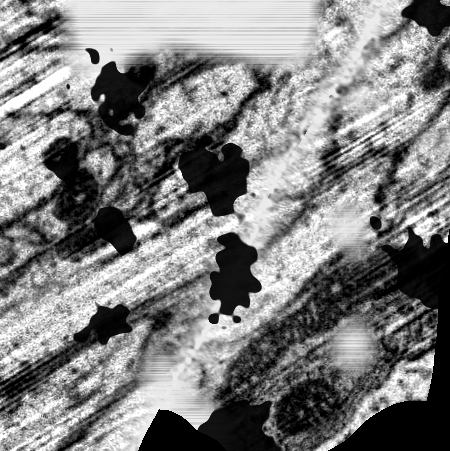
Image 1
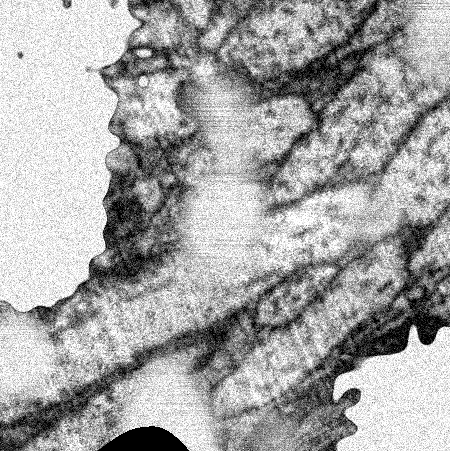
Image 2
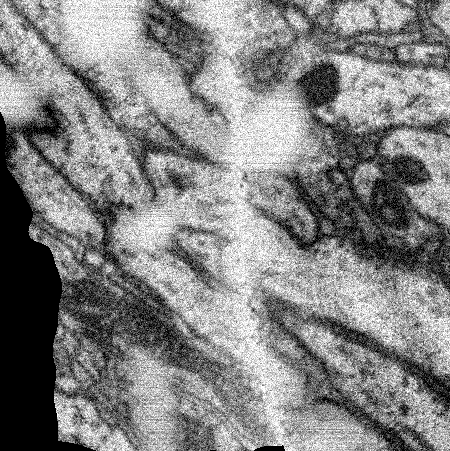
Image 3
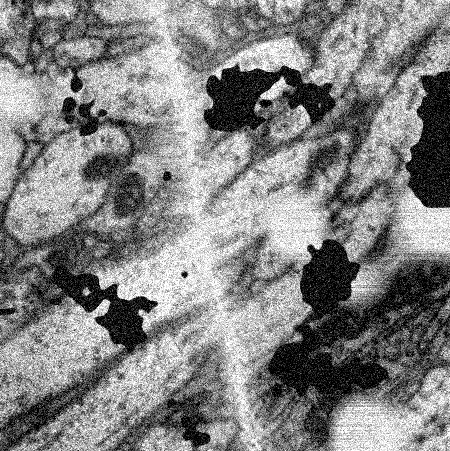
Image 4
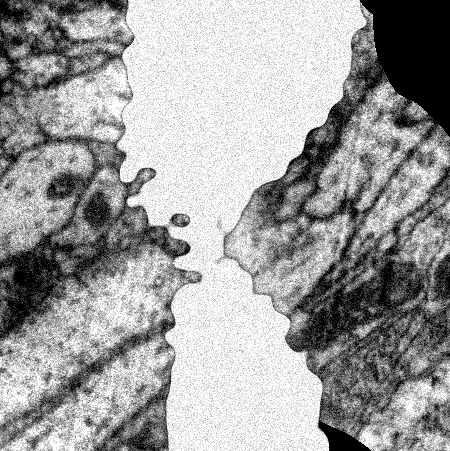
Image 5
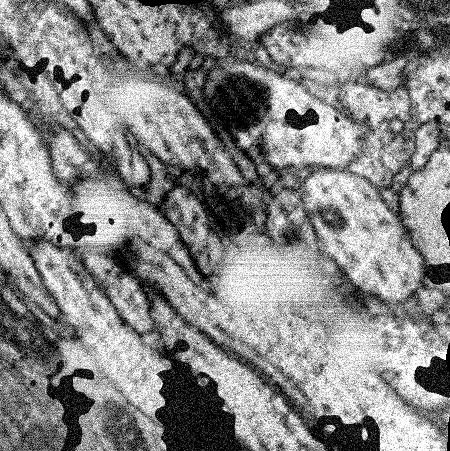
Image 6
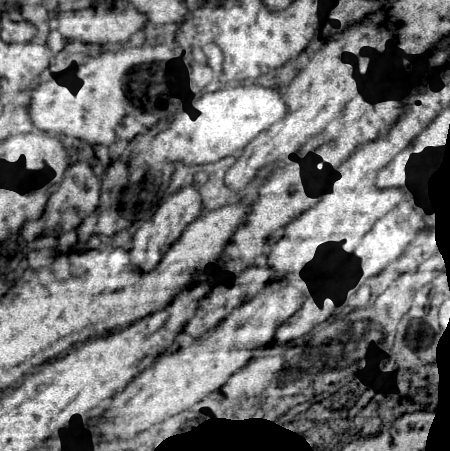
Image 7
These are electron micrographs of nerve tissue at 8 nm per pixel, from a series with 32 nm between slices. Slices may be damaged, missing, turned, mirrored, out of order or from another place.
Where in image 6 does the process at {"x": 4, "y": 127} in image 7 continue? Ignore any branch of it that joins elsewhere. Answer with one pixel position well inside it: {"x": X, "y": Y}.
{"x": 367, "y": 165}

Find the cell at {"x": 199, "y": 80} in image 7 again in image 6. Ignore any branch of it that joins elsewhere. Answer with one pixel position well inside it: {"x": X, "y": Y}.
{"x": 194, "y": 80}

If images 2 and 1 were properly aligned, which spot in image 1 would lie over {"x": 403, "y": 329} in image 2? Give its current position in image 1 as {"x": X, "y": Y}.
{"x": 374, "y": 261}

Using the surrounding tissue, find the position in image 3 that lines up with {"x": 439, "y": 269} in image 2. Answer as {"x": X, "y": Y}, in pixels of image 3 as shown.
{"x": 71, "y": 235}

